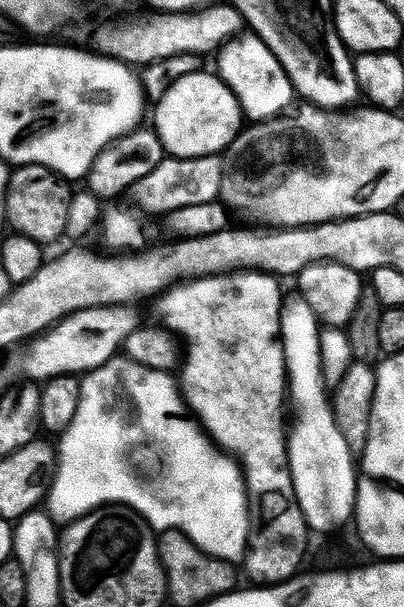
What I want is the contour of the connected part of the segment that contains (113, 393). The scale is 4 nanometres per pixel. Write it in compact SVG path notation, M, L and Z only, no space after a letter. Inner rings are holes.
M116 358L108 362L108 364L105 366L98 368L96 372L86 373L86 375L82 377L81 394L83 397L81 398L81 406L77 406L77 418L73 418L73 426L69 426L69 430L62 433L60 440L63 441L61 441L60 444L57 444L57 471L53 477L53 483L49 489L49 505L51 504L51 508L49 507L49 515L51 519L55 521L56 525L66 526L72 524L73 521L79 520L83 516L87 516L90 512L97 512L101 508L106 508L108 506L122 506L124 508L131 508L135 512L139 513L140 516L145 517L147 523L155 529L156 533L162 534L164 532L184 532L184 534L187 535L189 539L191 539L192 542L194 542L195 545L197 545L197 547L205 554L209 554L218 560L226 560L228 562L242 561L244 557L246 557L247 546L253 531L253 520L251 524L252 509L249 507L249 493L247 491L247 482L243 478L243 469L239 467L238 463L236 463L234 459L228 458L222 451L220 451L218 447L216 447L211 437L203 431L202 427L200 427L200 425L196 423L194 419L188 418L188 420L186 420L186 418L183 417L185 414L188 415L189 409L183 399L182 391L180 391L180 389L177 387L176 377L174 380L174 378L171 377L171 374L168 374L166 371L157 368L141 367L139 364L133 363L131 360L126 358Z

